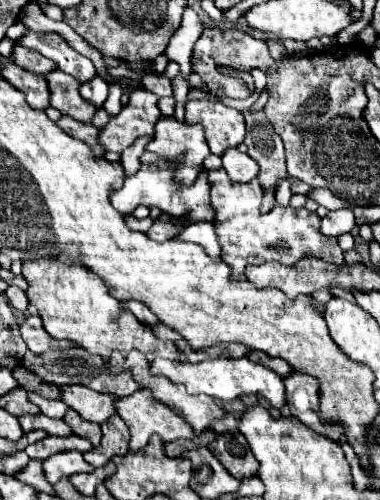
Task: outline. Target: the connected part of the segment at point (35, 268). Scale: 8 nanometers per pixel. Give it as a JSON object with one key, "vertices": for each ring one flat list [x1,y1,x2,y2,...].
{"vertices":[[40,258,24,262,22,274,30,284,26,292,28,300,38,310,38,316,52,338,66,338,90,354,98,354,102,358,110,358,110,354,116,350,140,350,148,354,162,344,162,340,152,334,150,326,138,322,130,310,122,310,122,304,110,296,104,282,94,272,84,270,78,264,66,266,56,258]]}

